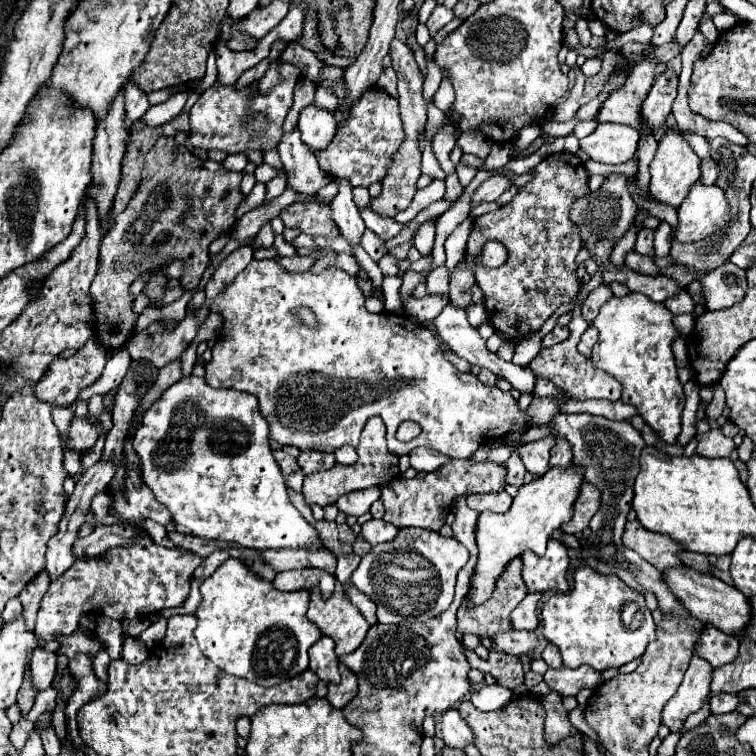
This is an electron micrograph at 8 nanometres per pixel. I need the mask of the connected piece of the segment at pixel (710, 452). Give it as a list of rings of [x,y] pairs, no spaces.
[[[709,430],[705,434],[699,434],[697,440],[699,440],[697,452],[701,456],[707,456],[707,458],[731,456],[731,452],[735,450],[735,442],[727,436],[723,436],[721,430]]]

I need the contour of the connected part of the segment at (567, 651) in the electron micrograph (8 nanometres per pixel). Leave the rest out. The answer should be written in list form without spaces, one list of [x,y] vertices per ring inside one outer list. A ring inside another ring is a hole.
[[[579,566],[573,580],[575,580],[575,584],[573,584],[571,592],[553,594],[541,610],[543,634],[549,642],[559,646],[561,656],[563,656],[563,666],[579,668],[581,664],[589,664],[597,670],[607,670],[613,666],[619,668],[619,666],[639,658],[645,652],[647,644],[651,640],[655,640],[655,624],[651,618],[651,610],[645,604],[645,596],[627,588],[623,584],[623,580],[619,580],[619,576],[599,574],[599,572],[591,570],[589,566]]]

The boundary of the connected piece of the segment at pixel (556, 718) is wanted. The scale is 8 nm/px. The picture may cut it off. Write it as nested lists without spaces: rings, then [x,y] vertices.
[[[557,692],[541,696],[541,702],[543,702],[545,710],[547,710],[547,718],[545,718],[545,736],[547,736],[547,742],[555,744],[555,742],[563,740],[565,736],[577,736],[577,734],[581,734],[569,722],[569,712],[563,708],[561,696]]]

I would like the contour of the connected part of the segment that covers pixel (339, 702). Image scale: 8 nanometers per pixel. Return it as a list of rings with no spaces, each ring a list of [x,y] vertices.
[[[339,664],[339,670],[341,670],[341,682],[339,684],[333,684],[331,682],[329,684],[329,692],[327,692],[327,700],[335,708],[343,708],[359,692],[359,684],[357,684],[355,672],[351,672],[345,664]]]

